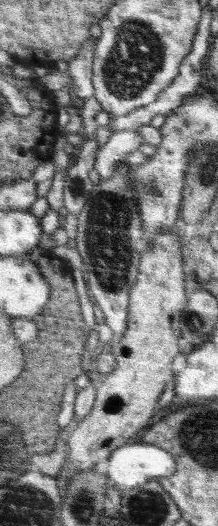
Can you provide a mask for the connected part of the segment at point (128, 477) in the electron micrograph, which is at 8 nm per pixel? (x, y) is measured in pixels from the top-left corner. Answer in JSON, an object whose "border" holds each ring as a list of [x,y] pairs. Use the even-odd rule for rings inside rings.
{"border":[[[131,442],[117,448],[108,459],[109,468],[106,474],[107,488],[114,488],[120,494],[132,488],[144,486],[150,479],[164,478],[177,471],[174,456],[155,444]]]}

